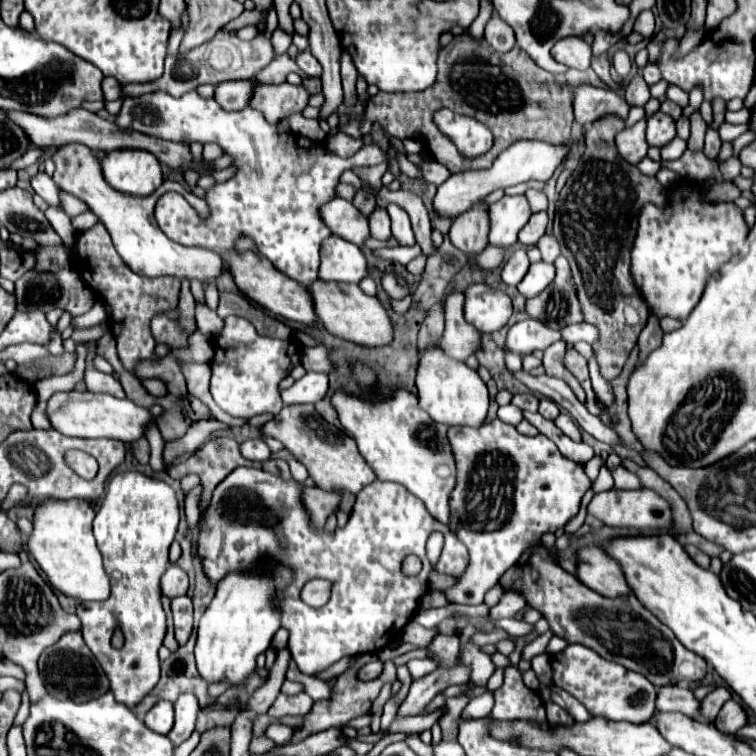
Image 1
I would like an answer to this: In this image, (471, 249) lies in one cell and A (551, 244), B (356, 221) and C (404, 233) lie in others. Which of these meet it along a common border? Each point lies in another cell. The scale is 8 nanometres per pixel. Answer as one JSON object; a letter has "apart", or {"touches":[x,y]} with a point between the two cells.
{"A":"apart","B":"apart","C":"apart"}

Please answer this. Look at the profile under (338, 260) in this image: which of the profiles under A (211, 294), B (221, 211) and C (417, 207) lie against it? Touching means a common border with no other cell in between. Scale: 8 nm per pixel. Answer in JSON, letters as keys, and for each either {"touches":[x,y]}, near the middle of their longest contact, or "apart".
{"A":"apart","B":{"touches":[319,255]},"C":"apart"}

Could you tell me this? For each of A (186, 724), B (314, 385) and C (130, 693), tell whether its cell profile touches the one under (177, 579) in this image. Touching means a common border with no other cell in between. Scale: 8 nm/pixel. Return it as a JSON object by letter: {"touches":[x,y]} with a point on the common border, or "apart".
{"A":"apart","B":"apart","C":{"touches":[162,576]}}

